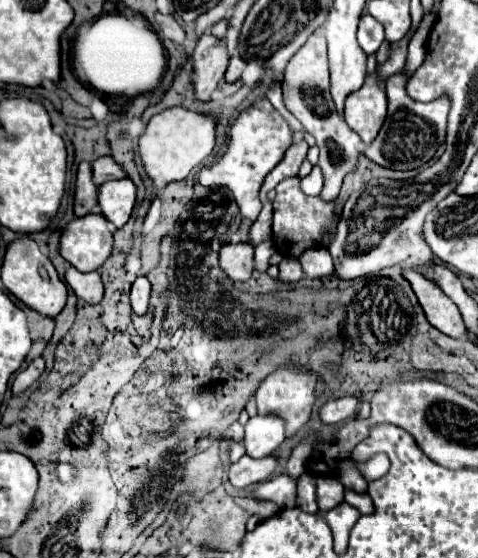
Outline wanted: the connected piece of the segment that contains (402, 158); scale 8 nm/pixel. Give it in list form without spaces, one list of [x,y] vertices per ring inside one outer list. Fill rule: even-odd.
[[[397,72],[385,82],[385,92],[389,100],[389,114],[387,120],[371,146],[365,148],[365,156],[379,166],[393,168],[393,170],[413,170],[429,162],[437,148],[445,142],[447,136],[447,116],[451,108],[451,100],[447,96],[439,96],[433,102],[415,102],[407,96],[407,80],[405,72]]]

